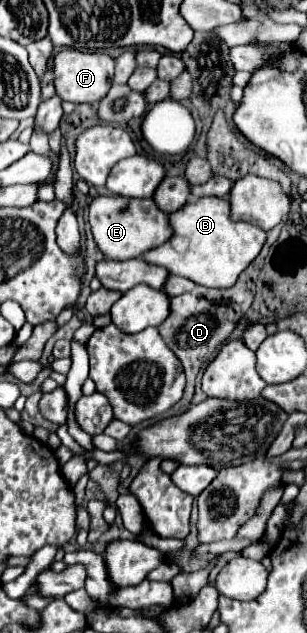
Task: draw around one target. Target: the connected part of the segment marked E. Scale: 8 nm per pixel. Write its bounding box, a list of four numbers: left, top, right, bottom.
[90,196,172,260]

